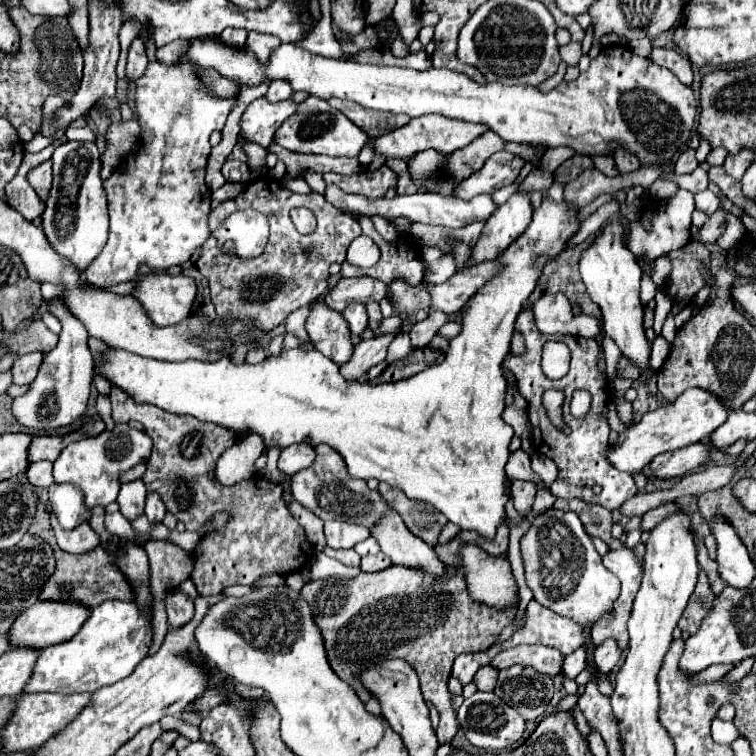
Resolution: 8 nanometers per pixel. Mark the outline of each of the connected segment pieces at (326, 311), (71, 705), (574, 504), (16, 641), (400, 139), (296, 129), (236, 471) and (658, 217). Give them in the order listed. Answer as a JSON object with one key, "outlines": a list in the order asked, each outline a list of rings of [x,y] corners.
{"outlines":[[[[321,299],[313,301],[305,329],[317,351],[321,351],[337,365],[347,363],[353,353],[351,331],[339,311],[329,309]]],[[[21,693],[17,699],[17,709],[9,721],[9,725],[3,729],[3,753],[9,751],[27,751],[37,749],[45,739],[51,739],[65,727],[65,723],[71,723],[77,719],[77,713],[81,713],[81,707],[89,703],[91,693]]],[[[560,499],[555,501],[555,509],[563,509],[563,511],[575,511],[579,515],[579,519],[583,521],[587,533],[591,537],[601,537],[607,541],[609,549],[621,549],[625,547],[625,543],[621,539],[613,539],[610,533],[610,523],[612,511],[602,507],[601,505],[587,505],[583,499]]],[[[37,601],[29,611],[19,615],[15,623],[9,629],[9,639],[13,647],[35,647],[45,649],[49,645],[63,643],[65,639],[71,639],[79,629],[81,623],[89,617],[89,607],[81,607],[81,603],[41,603]]],[[[421,115],[417,119],[411,119],[407,125],[377,137],[373,145],[375,145],[377,153],[383,153],[385,157],[399,157],[399,159],[409,159],[415,153],[429,149],[429,147],[433,147],[441,153],[453,153],[453,151],[469,145],[473,139],[477,139],[487,129],[489,127],[485,127],[481,123],[465,123],[461,119],[449,119],[445,115]]],[[[305,99],[297,111],[277,129],[277,143],[295,153],[321,153],[321,155],[343,155],[343,157],[357,157],[359,151],[367,145],[369,137],[361,131],[353,121],[349,121],[341,111],[333,109],[323,99]]],[[[245,435],[233,447],[225,451],[225,455],[217,461],[217,479],[225,485],[233,485],[243,479],[251,479],[255,475],[255,459],[263,453],[265,443],[259,435]]],[[[679,189],[671,199],[661,201],[655,209],[655,215],[651,217],[651,225],[653,225],[651,233],[647,233],[639,221],[627,225],[627,229],[629,229],[629,249],[635,253],[635,257],[645,255],[651,261],[655,261],[657,257],[663,257],[669,251],[681,249],[689,241],[689,237],[691,237],[691,213],[695,211],[695,199],[693,197],[695,195],[691,191]]]]}

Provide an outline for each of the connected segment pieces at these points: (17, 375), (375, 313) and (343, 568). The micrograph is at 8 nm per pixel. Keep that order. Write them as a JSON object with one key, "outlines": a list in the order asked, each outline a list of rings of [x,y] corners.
{"outlines":[[[[27,353],[27,355],[21,355],[15,363],[13,363],[13,383],[15,385],[29,385],[35,377],[37,377],[37,371],[43,363],[43,353]]],[[[369,301],[369,303],[367,303],[367,311],[369,311],[369,329],[375,331],[375,329],[381,325],[381,319],[383,319],[381,309],[379,309],[379,303]]],[[[319,553],[311,565],[311,577],[313,579],[324,579],[337,577],[337,579],[351,579],[361,573],[360,567],[350,567]]]]}

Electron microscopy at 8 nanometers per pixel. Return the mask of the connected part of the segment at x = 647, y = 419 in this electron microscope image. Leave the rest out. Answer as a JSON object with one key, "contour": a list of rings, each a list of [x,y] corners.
{"contour":[[[699,387],[687,389],[679,395],[679,399],[655,411],[645,413],[639,423],[635,423],[631,429],[619,435],[619,443],[615,445],[615,449],[613,447],[609,449],[609,461],[619,471],[627,471],[627,473],[641,471],[645,465],[653,461],[655,455],[673,451],[709,437],[719,425],[725,423],[729,413],[731,411],[725,407],[725,403],[717,399],[717,395],[711,395],[711,391],[705,391]]]}

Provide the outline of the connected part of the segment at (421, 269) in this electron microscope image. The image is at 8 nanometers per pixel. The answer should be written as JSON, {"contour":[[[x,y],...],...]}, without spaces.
{"contour":[[[361,217],[359,225],[363,235],[369,235],[377,247],[381,249],[381,259],[369,267],[361,269],[347,261],[341,263],[341,277],[355,277],[355,275],[369,275],[383,283],[389,283],[395,277],[407,277],[411,283],[419,283],[425,279],[425,261],[409,235],[401,235],[397,241],[385,241],[373,227],[371,219]]]}

